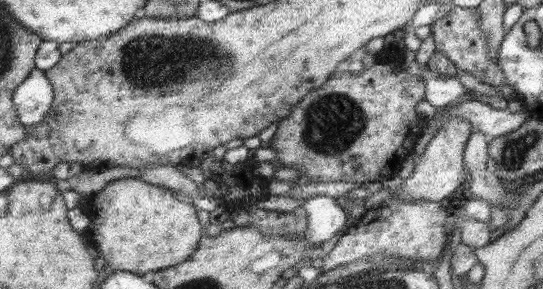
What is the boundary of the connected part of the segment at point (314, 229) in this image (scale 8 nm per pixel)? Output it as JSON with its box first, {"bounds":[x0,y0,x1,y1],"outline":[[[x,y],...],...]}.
{"bounds":[300,195,347,248],"outline":[[[326,195],[310,197],[303,204],[300,210],[307,217],[304,239],[310,248],[331,239],[347,221],[345,210]]]}

